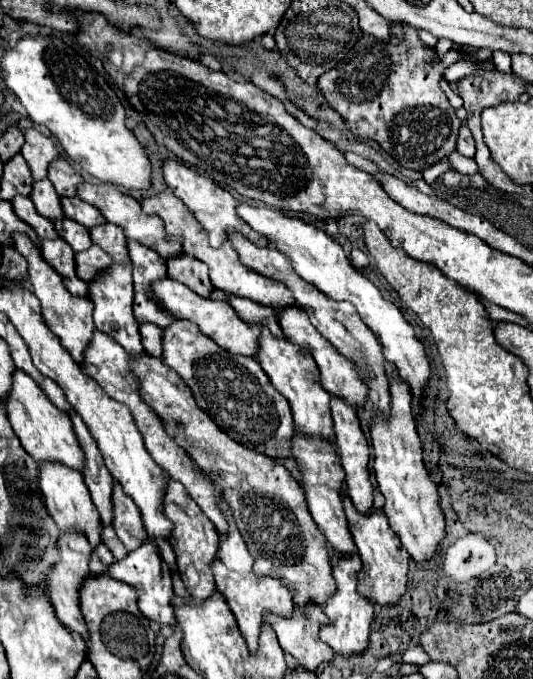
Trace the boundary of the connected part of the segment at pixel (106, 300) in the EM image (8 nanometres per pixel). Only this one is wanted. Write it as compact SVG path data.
M115 264L107 274L97 278L95 282L89 282L89 298L95 304L95 328L113 340L117 340L127 354L141 354L141 336L139 336L139 324L133 318L133 278L131 278L131 266Z

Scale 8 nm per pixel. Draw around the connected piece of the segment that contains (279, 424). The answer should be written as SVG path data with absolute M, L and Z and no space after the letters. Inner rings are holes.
M175 320L163 330L163 362L171 366L193 390L195 402L235 442L259 450L269 458L291 456L293 416L289 402L273 388L265 370L255 358L233 356L201 334L189 320Z

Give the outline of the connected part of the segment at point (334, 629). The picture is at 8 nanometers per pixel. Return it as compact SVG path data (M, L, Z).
M333 556L333 576L337 580L337 592L329 598L329 602L323 606L329 624L321 626L321 640L333 648L335 654L341 654L343 658L359 656L369 646L369 634L371 634L371 622L373 622L373 604L367 602L357 592L357 574L361 570L361 558L359 556Z

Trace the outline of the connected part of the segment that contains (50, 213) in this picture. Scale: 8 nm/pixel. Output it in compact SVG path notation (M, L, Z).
M45 178L33 184L33 192L31 192L31 200L37 208L37 212L49 220L57 220L57 218L65 218L63 214L63 206L61 206L61 198L55 194L53 184Z

